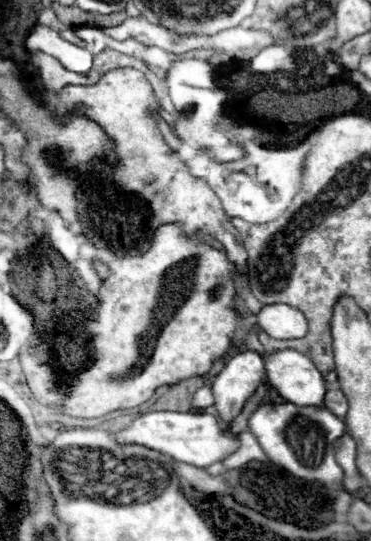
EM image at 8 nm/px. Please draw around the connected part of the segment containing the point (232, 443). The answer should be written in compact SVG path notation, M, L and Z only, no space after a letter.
M157 411L157 413L145 413L137 417L129 427L117 431L117 443L119 445L143 445L149 449L155 449L163 455L173 457L175 461L191 463L197 467L207 467L215 461L223 461L229 453L237 449L237 441L227 437L213 415L207 413L169 413L169 411Z

